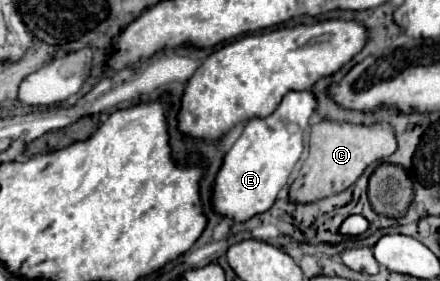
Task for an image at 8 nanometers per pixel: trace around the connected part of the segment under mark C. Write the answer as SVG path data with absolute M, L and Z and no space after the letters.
M317 122L309 130L309 150L301 164L297 182L289 186L289 200L295 204L311 204L313 200L323 200L327 196L347 190L363 170L375 160L387 158L397 150L397 140L393 128L387 124L357 126L339 122Z

